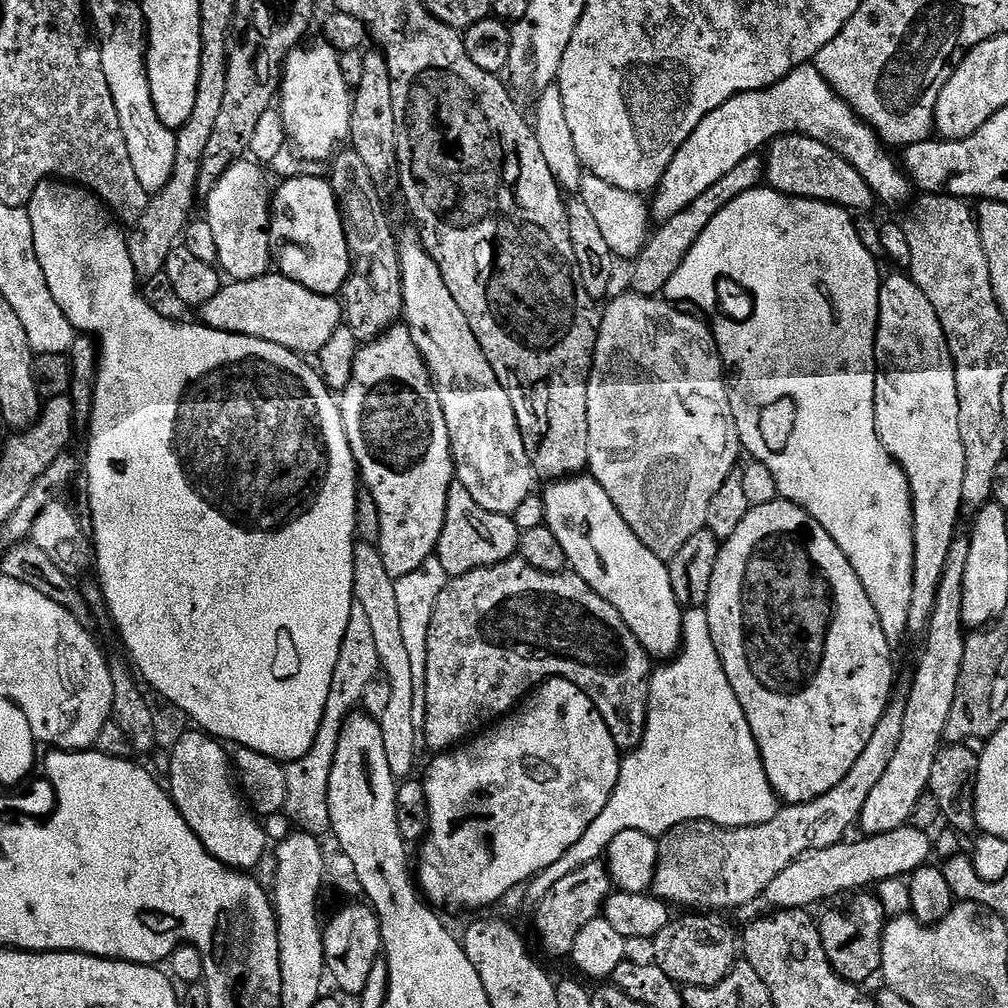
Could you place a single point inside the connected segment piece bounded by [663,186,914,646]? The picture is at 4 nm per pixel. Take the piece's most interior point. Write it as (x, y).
(800, 369)

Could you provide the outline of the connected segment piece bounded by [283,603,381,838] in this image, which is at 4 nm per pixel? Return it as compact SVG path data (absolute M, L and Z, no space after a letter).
M353 603L350 622L346 626L346 638L342 638L342 650L338 650L338 666L334 666L334 678L330 682L330 694L326 694L326 710L322 710L322 722L318 726L318 734L314 738L314 746L302 754L302 758L291 761L285 767L286 774L286 802L283 815L292 821L293 825L301 832L308 832L317 838L327 837L332 831L330 822L330 770L334 770L334 754L338 754L338 738L342 738L344 724L361 707L361 700L366 686L381 675L378 662L378 650L374 643L370 618L362 610L362 606Z

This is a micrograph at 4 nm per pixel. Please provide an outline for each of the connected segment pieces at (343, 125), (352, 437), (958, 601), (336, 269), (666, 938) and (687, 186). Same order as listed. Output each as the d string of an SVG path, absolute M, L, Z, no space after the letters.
M327 42L304 47L293 48L284 61L278 109L285 124L285 134L296 155L309 162L328 162L341 147L339 144L350 137L354 96L350 91L350 80L348 84L340 65L341 53Z
M389 327L357 351L352 377L338 403L342 426L356 459L359 479L374 502L378 502L378 514L382 518L378 547L382 563L392 579L398 581L406 574L414 574L414 570L418 570L418 566L422 566L422 562L435 553L446 520L448 488L454 483L456 474L450 434L444 411L438 402L436 386L407 327Z
M957 535L950 546L950 555L946 558L946 566L942 570L942 582L938 582L938 598L934 602L934 614L930 614L928 630L923 637L924 649L920 652L920 661L916 664L916 673L912 676L912 685L908 688L908 696L904 700L906 714L902 718L902 738L898 742L898 751L890 758L890 766L882 773L882 779L875 784L874 790L866 798L866 806L862 806L862 814L858 821L865 837L878 834L890 834L890 830L898 830L909 823L918 798L928 792L930 770L934 770L936 756L945 743L944 731L946 722L950 722L950 709L954 707L954 694L958 694L958 678L962 674L964 661L964 641L966 629L962 622L962 582L966 578L966 561L970 559L970 539L967 535Z
M323 175L294 176L283 181L280 189L271 197L271 224L269 226L269 246L272 248L271 259L278 269L279 275L289 276L294 282L306 286L306 290L314 290L314 294L336 296L344 288L352 271L351 254L344 233L344 223L340 217L340 203L331 183Z
M684 914L681 920L669 919L650 947L656 951L654 963L662 968L677 986L712 988L725 980L738 963L738 940L708 914Z
M809 62L786 74L786 78L777 84L757 92L738 94L718 106L718 110L706 114L694 134L682 142L678 154L674 154L666 174L660 179L660 187L655 189L650 200L651 219L663 222L674 218L674 214L682 214L682 210L686 210L694 198L710 190L718 178L726 178L726 174L730 174L738 162L767 149L777 136L789 134L814 138L846 158L846 162L850 162L850 166L854 166L854 170L866 178L866 186L870 186L881 205L884 203L888 208L900 208L913 199L914 185L903 167L884 153L885 145L873 128L865 124L828 85L815 63Z

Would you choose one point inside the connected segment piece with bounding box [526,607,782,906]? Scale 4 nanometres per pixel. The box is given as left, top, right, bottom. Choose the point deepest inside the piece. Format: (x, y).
(698, 760)

